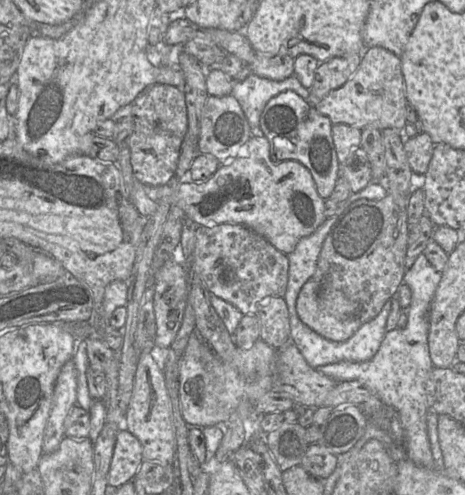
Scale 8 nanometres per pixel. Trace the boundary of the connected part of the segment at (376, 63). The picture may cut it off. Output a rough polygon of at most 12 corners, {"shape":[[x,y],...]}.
{"shape":[[366,48],[314,107],[332,124],[402,132],[400,57]]}

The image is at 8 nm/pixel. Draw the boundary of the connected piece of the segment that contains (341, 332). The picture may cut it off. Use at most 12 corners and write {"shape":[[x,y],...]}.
{"shape":[[314,277],[296,309],[304,324],[335,342],[362,325],[357,305]]}

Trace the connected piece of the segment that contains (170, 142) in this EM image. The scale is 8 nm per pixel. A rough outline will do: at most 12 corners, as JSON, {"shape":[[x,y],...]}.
{"shape":[[154,84],[132,103],[134,177],[175,175],[188,131],[184,92]]}

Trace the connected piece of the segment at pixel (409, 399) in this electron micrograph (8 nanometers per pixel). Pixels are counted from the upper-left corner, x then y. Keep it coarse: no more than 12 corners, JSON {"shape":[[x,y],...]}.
{"shape":[[421,253],[404,274],[407,325],[369,361],[316,368],[392,409],[407,458],[436,469],[426,420],[428,314],[441,275]]}

